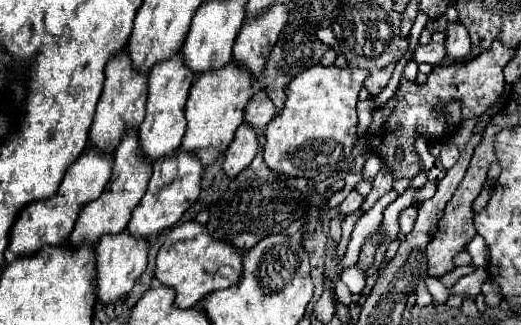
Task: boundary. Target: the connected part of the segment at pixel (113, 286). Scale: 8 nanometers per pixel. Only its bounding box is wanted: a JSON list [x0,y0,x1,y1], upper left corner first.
[94,233,148,307]

